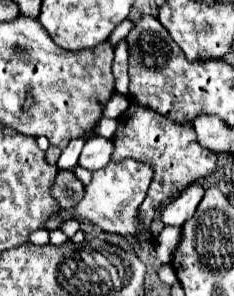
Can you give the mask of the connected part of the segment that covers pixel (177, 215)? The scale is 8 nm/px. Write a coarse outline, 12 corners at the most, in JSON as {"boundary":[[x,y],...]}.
{"boundary":[[191,184],[159,214],[163,226],[183,226],[205,190]]}

